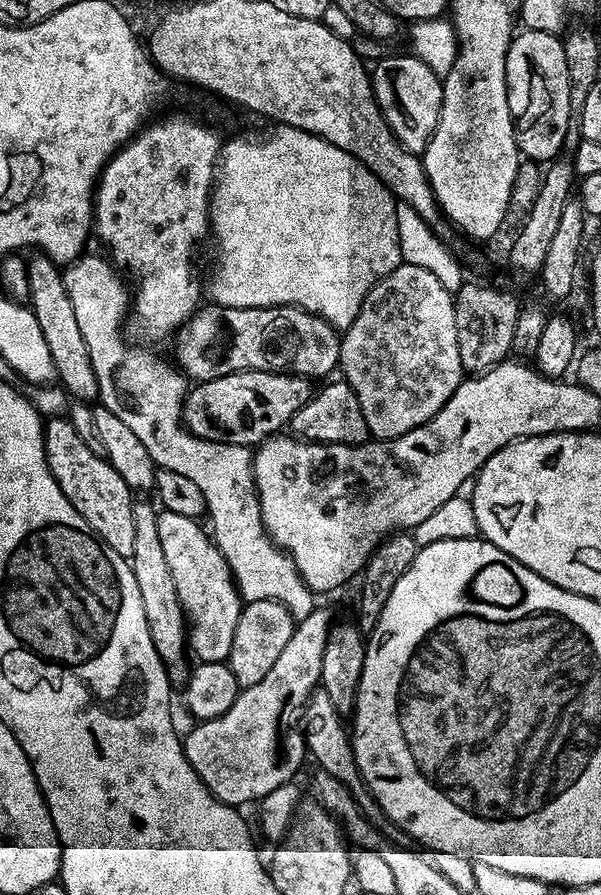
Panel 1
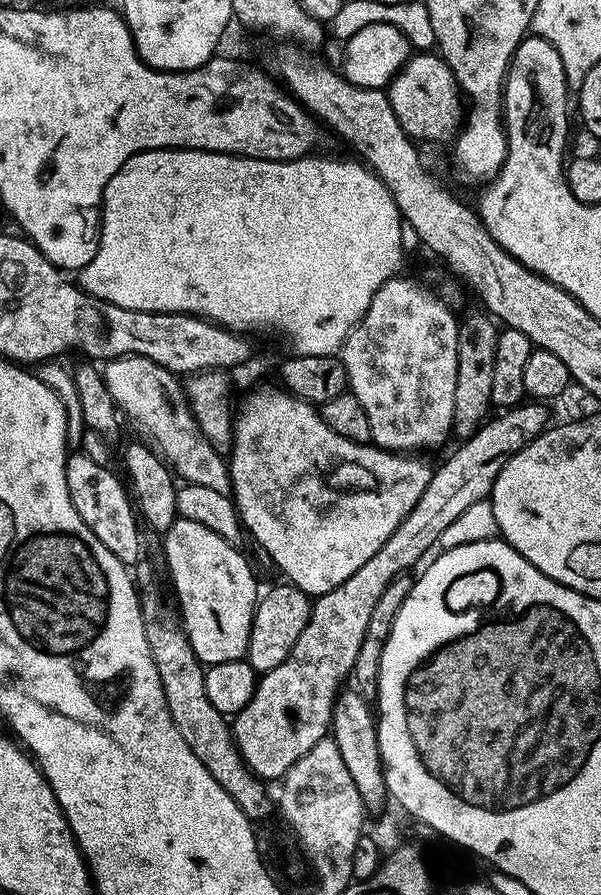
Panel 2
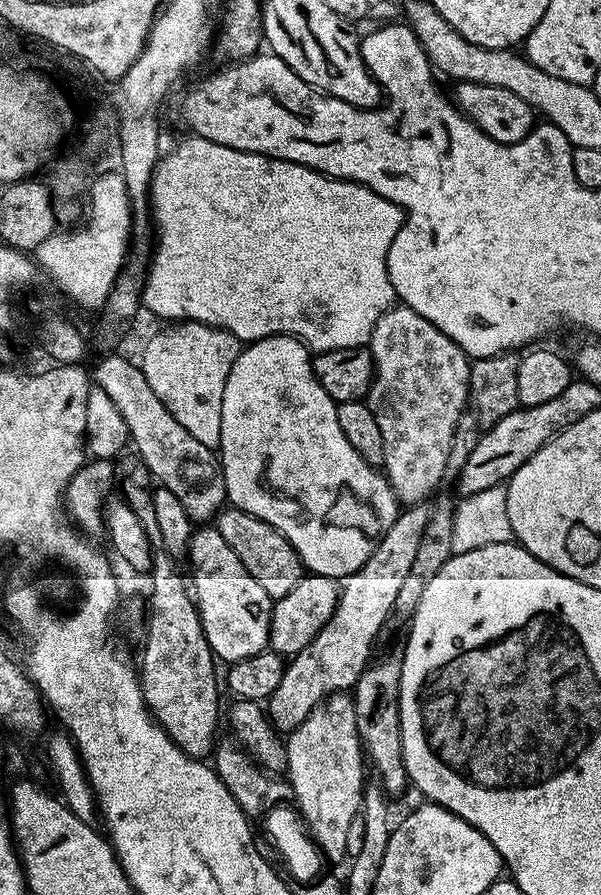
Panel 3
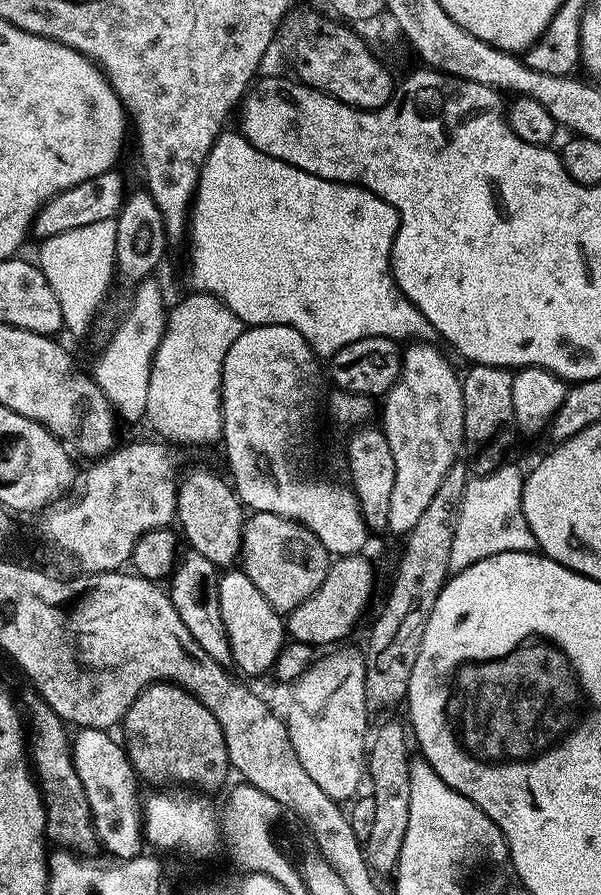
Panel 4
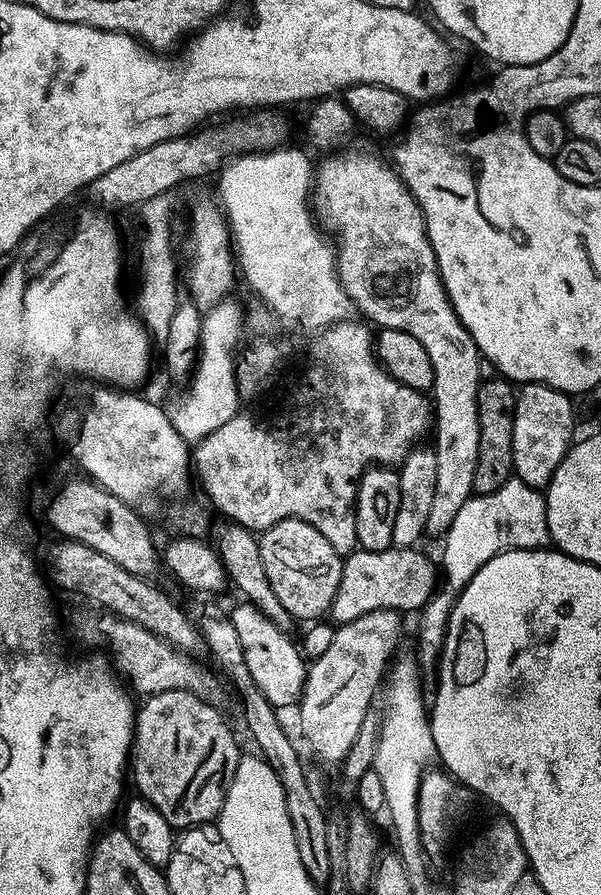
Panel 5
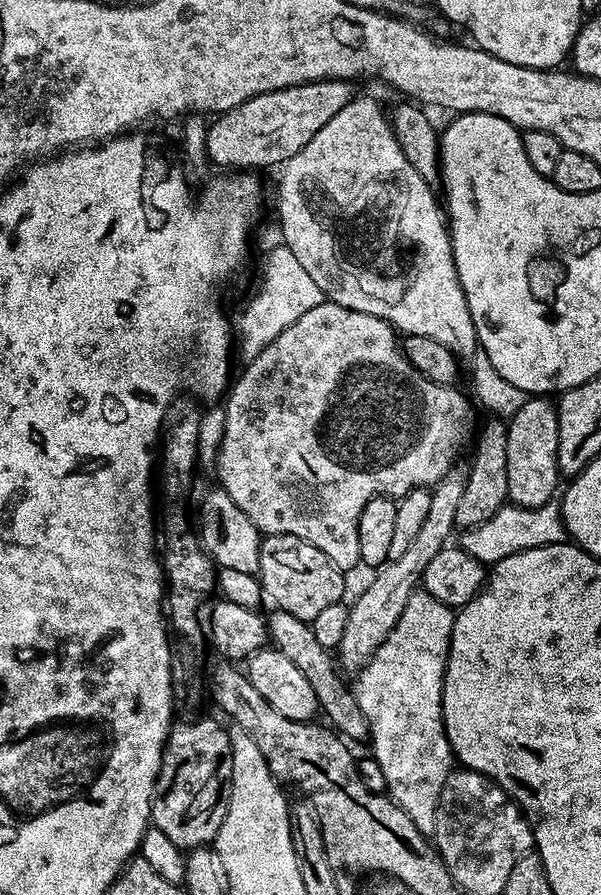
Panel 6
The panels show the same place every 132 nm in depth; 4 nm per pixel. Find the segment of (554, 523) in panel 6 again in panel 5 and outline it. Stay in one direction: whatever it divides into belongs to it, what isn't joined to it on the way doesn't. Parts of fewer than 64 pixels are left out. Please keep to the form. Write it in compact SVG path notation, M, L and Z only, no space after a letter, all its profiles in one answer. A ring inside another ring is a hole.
M513 478L507 480L502 486L498 486L498 490L494 490L490 494L482 494L481 496L474 494L468 499L466 506L462 506L462 510L458 510L454 522L450 522L448 531L442 537L442 543L444 543L444 553L441 554L440 560L438 556L438 564L442 569L442 579L437 583L432 597L424 603L423 608L419 609L418 617L420 616L420 621L416 624L414 655L421 673L424 674L428 674L431 668L433 671L437 667L444 645L444 635L448 629L448 614L451 612L452 605L455 604L461 590L470 582L470 578L474 578L474 574L478 574L478 570L482 566L486 566L486 562L490 562L490 558L494 558L503 552L544 550L549 547L550 530L546 522L546 506L541 489L531 488L526 486L526 482Z

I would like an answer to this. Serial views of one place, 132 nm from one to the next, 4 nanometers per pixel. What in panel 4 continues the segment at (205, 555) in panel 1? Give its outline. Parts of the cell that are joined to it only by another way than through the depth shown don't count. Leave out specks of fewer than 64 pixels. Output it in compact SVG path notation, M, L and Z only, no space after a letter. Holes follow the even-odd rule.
M228 570L221 575L218 606L222 606L222 622L226 622L226 634L230 638L232 664L248 676L271 673L286 643L286 624L281 613L276 612L266 598L262 598L262 590L258 590L258 586L254 586L242 570Z

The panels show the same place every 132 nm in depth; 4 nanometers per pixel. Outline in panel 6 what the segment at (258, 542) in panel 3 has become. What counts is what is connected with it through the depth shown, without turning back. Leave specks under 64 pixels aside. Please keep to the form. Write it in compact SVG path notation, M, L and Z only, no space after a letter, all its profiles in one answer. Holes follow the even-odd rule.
M265 535L260 545L258 579L263 593L272 598L281 612L294 614L294 618L311 622L326 606L341 603L344 597L345 573L302 538Z

